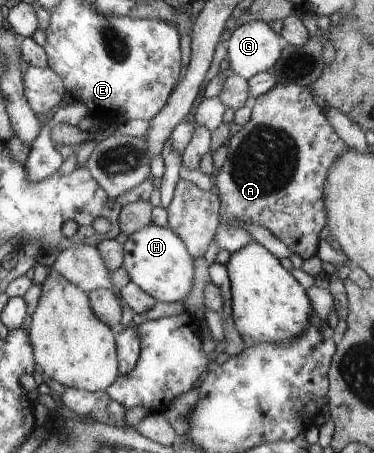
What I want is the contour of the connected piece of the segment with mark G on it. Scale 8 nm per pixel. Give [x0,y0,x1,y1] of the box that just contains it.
[225,20,285,80]

